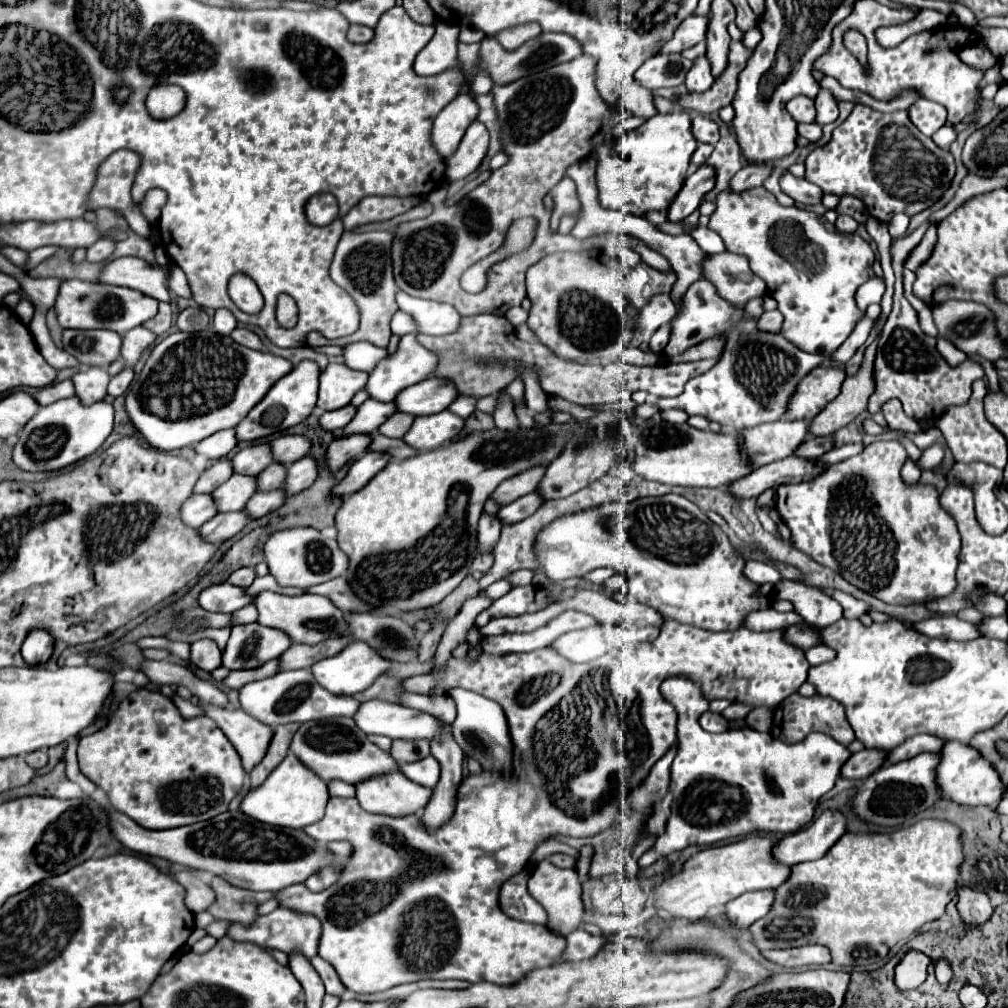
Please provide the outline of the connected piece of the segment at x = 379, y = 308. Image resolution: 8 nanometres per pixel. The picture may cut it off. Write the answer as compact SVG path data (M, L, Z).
M344 231L342 233L334 261L330 265L330 277L338 287L342 287L356 301L356 307L360 311L360 329L348 337L338 339L338 345L368 341L382 349L388 347L388 339L392 335L390 319L398 309L396 283L392 277L392 261L390 261L390 243L392 243L392 233L388 231L368 231L368 233Z

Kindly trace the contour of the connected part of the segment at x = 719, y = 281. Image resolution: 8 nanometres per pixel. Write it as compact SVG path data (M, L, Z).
M730 251L708 255L708 263L704 263L704 279L716 287L722 299L728 299L740 309L750 299L766 293L766 283L754 275L754 271L748 267L748 259Z

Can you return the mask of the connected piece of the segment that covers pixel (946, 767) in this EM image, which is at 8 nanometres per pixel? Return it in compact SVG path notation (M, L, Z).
M956 741L944 743L940 751L940 763L936 767L936 785L940 787L940 797L952 799L960 805L996 805L1006 789L1000 783L998 773L990 767L986 759L980 757L976 749Z

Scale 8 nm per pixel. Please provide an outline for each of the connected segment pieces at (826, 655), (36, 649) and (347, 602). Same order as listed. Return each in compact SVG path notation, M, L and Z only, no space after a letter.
M816 645L816 647L810 647L810 649L806 651L806 659L808 659L811 666L828 662L830 659L834 659L834 655L836 655L834 649L824 647L824 645Z
M32 631L24 645L22 645L22 657L28 665L44 665L54 649L54 639L46 631Z
M336 577L336 579L330 579L328 583L320 583L316 587L310 587L306 589L310 593L318 593L318 595L324 595L328 599L332 599L332 603L342 609L344 613L356 613L356 611L362 611L364 607L368 611L372 611L372 607L368 607L364 601L358 599L358 595L352 591L352 587L348 587L346 579L344 577Z

